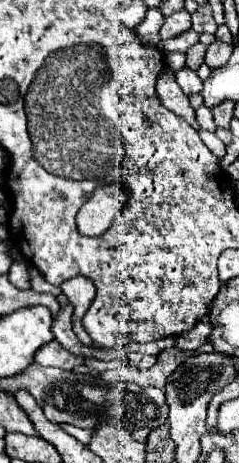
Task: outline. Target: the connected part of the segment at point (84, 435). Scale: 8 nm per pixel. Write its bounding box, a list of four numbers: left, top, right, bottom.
[62,424,92,446]

